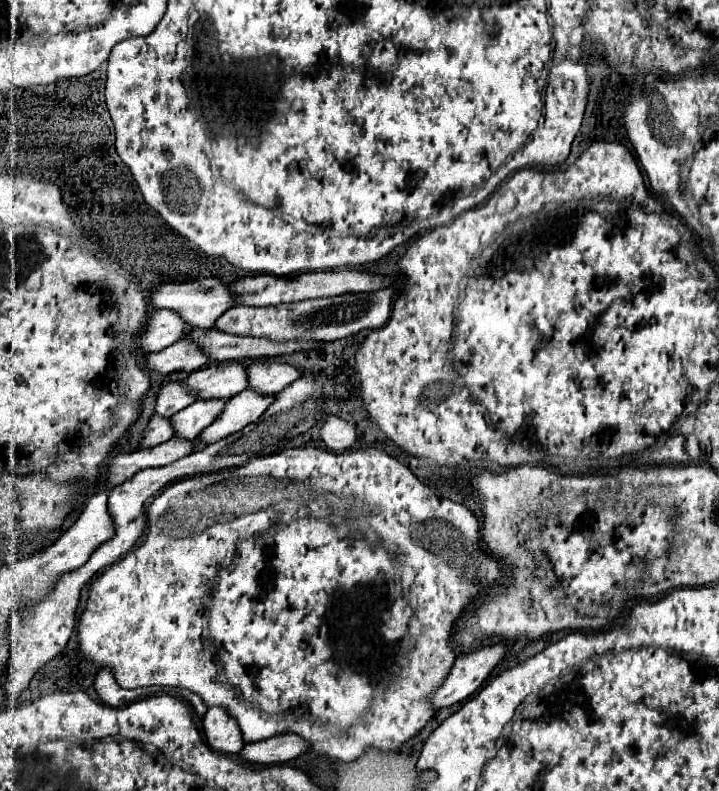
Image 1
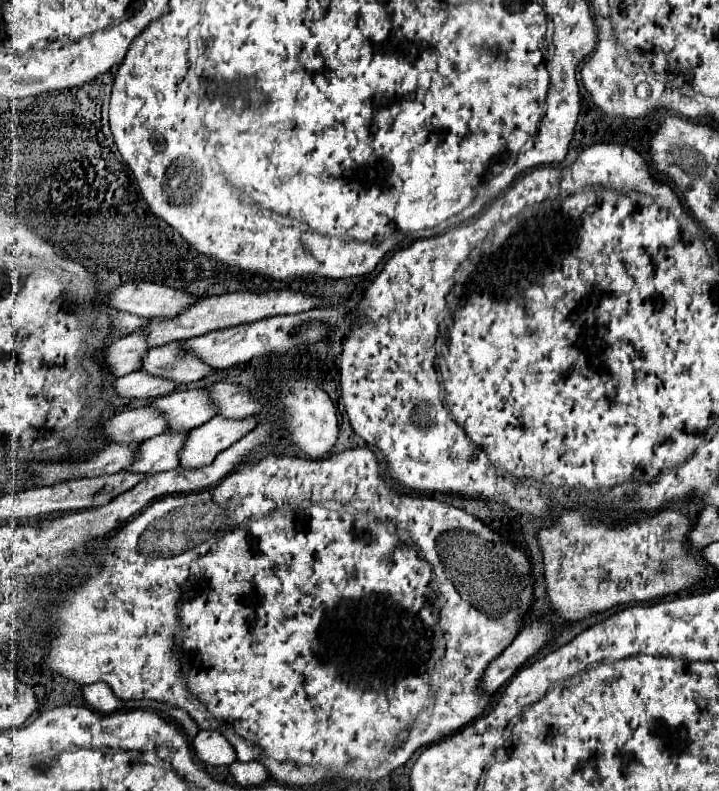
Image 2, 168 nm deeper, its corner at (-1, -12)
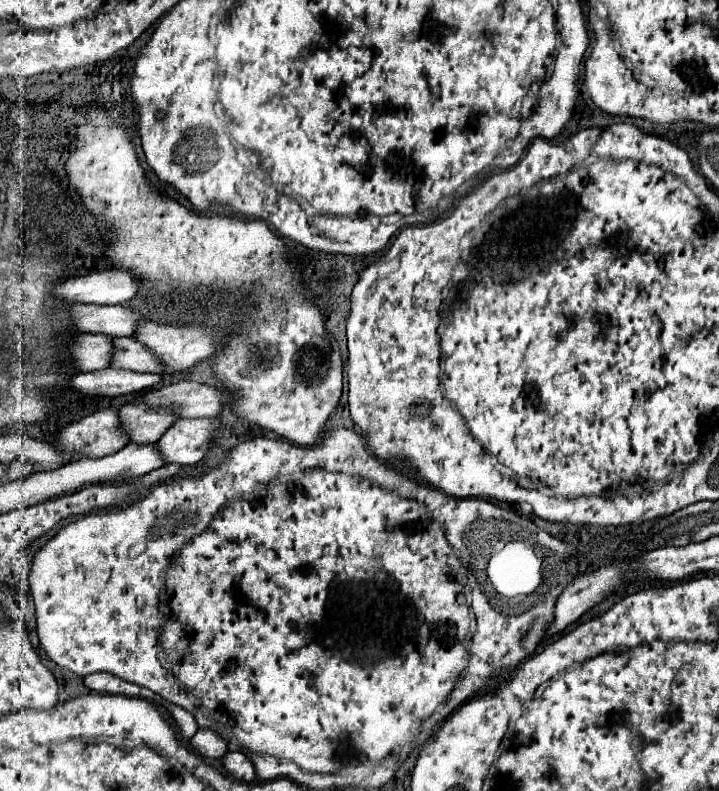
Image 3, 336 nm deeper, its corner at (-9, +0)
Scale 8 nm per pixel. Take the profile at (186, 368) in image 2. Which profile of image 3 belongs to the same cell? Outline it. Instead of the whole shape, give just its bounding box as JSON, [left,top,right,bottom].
[113,338,165,374]

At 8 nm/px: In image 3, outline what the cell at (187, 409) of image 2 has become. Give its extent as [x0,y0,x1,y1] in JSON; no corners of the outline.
[119,404,175,444]

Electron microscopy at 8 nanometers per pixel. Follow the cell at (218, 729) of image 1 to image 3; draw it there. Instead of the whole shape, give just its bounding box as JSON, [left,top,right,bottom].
[189,730,227,760]

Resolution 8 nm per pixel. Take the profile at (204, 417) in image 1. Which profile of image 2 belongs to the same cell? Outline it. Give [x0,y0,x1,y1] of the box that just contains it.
[127,432,189,474]

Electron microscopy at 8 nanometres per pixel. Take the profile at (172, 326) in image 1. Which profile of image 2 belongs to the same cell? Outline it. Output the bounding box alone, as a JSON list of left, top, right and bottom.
[107,332,149,376]

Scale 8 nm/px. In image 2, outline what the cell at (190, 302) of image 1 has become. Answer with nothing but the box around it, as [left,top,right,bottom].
[109,282,199,320]

